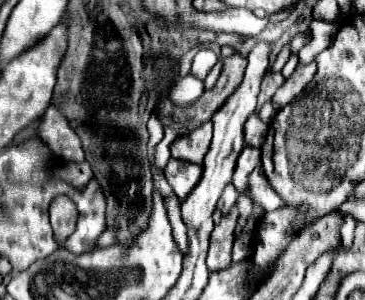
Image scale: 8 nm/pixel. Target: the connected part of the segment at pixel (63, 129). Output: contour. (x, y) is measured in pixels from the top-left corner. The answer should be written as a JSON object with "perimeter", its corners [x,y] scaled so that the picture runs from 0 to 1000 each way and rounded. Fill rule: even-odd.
{"perimeter":[[[134,350],[123,363],[123,383],[112,383],[101,457],[140,497],[151,523],[189,530],[189,537],[233,530],[227,497],[222,497],[222,463],[189,423],[189,403],[145,350]]]}

